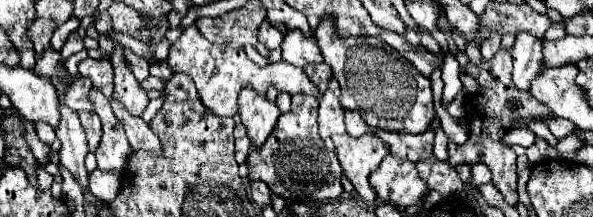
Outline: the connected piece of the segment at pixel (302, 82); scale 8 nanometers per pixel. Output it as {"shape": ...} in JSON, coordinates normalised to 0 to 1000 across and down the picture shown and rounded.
{"shape":[[[320,120],[307,147],[304,184],[290,203],[283,295],[290,332],[310,332],[317,341],[331,406],[334,433],[344,470],[347,498],[354,498],[364,535],[398,535],[401,525],[401,433],[411,396],[425,396],[432,424],[449,433],[452,396],[465,396],[469,424],[486,424],[486,433],[523,433],[536,442],[533,396],[519,369],[509,313],[492,304],[479,276],[465,295],[452,295],[449,313],[435,313],[408,221],[395,221],[388,203],[358,203],[351,194],[331,120]]]}

